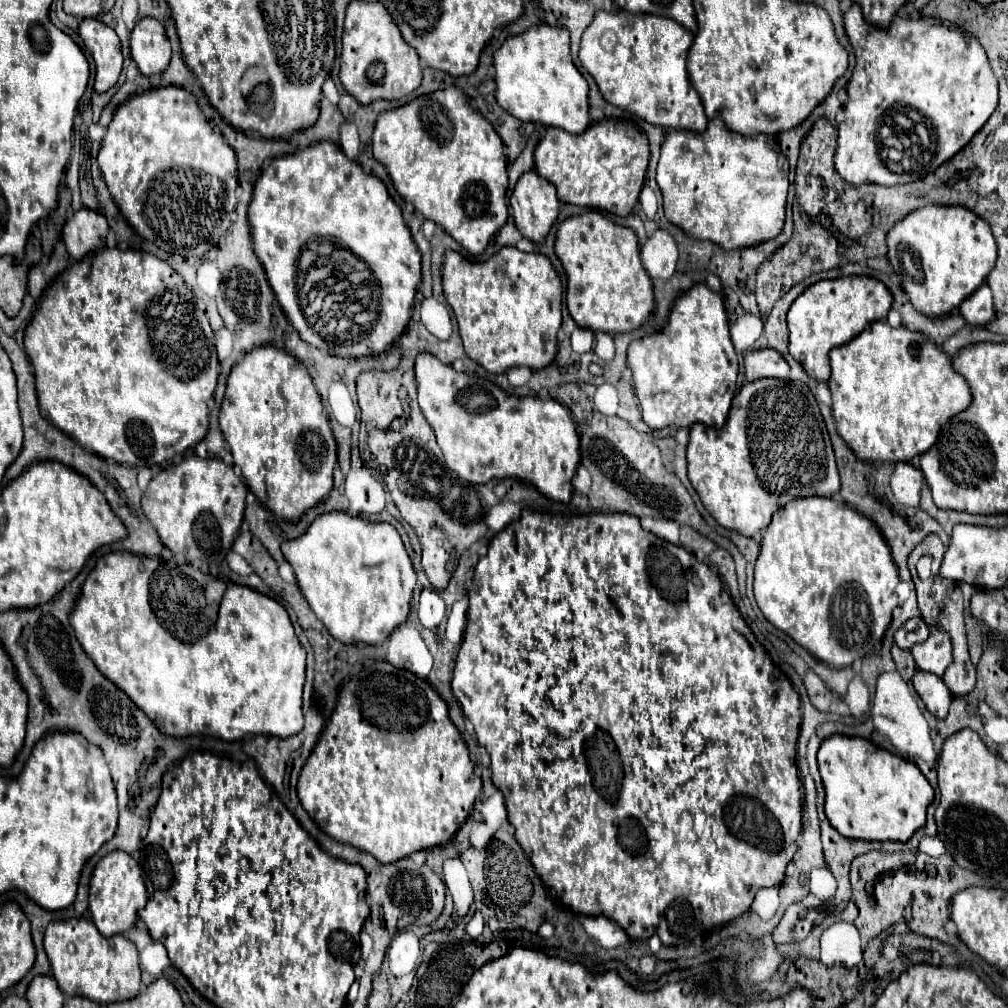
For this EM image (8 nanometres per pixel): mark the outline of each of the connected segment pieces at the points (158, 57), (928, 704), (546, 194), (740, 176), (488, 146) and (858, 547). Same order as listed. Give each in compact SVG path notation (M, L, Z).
M143 18L131 32L131 58L143 76L161 74L171 60L171 42L155 18Z
M919 670L917 676L913 678L913 686L915 686L915 692L919 694L919 698L923 700L925 708L935 718L945 718L947 716L947 710L949 710L949 704L951 704L953 696L939 676Z
M533 170L517 182L511 194L511 208L517 230L533 244L543 244L559 216L559 198L553 184Z
M719 116L713 118L701 134L669 130L661 144L661 158L657 166L657 184L663 194L665 218L679 226L689 238L711 240L723 250L751 248L775 238L785 224L785 202L789 192L789 168L779 166L779 156L781 150L775 136L757 134L755 138L745 138L741 134L733 134L725 128Z
M449 86L429 96L415 98L401 108L383 112L383 116L377 118L373 132L373 156L387 168L395 190L413 204L415 212L425 220L443 226L445 232L451 234L467 252L483 254L489 240L505 226L509 216L505 192L509 184L503 140L493 132L493 126L471 108L469 98L461 88Z
M813 496L813 498L805 498L805 500L795 500L795 502L789 502L785 504L785 508L777 510L773 514L773 520L771 524L767 526L765 534L763 534L763 540L761 540L761 554L755 562L755 600L757 600L757 606L759 610L763 612L763 616L773 624L777 626L779 630L783 630L785 634L789 634L799 646L803 646L805 650L809 650L809 654L833 668L845 668L845 666L851 666L857 658L863 658L867 656L869 652L873 652L879 644L881 644L881 638L891 622L891 616L893 616L893 610L897 608L897 594L895 594L895 588L899 584L899 572L897 572L897 566L893 564L893 556L889 552L889 546L885 544L885 538L881 536L879 528L865 516L861 516L855 508L849 508L847 504L843 504L841 500L837 498L819 498L819 496Z

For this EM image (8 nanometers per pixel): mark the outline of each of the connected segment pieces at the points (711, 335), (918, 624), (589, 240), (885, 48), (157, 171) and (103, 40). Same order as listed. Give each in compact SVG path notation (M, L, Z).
M695 284L691 290L683 292L673 302L669 324L659 334L631 342L627 350L627 364L637 384L637 398L641 402L643 420L649 428L681 428L697 422L721 428L737 390L737 354L729 336L729 318L723 298L719 294L713 294L705 284Z
M915 616L907 620L897 632L895 632L895 644L903 650L909 650L915 644L921 644L929 636L929 628L923 622L921 616Z
M597 212L567 218L555 238L555 252L567 274L567 308L577 326L591 332L633 332L655 312L653 282L639 258L637 234Z
M853 4L847 12L845 12L845 30L849 36L849 42L855 50L855 58L857 58L857 66L853 70L853 76L847 84L847 104L845 104L845 120L839 124L837 130L837 154L835 154L835 168L841 174L843 180L847 180L849 184L881 184L881 186L897 186L897 184L909 184L915 180L925 178L927 174L935 172L943 162L947 162L951 156L955 156L961 148L965 148L971 138L985 126L985 122L989 120L989 116L995 112L995 106L999 102L999 84L997 84L997 76L989 66L987 54L983 50L983 46L979 44L979 40L967 32L963 32L961 28L957 28L955 24L949 24L945 20L937 20L937 18L907 18L907 16L895 16L891 22L889 30L881 30L877 26L871 26L861 12L859 4Z
M165 86L165 88L149 88L141 94L135 94L133 98L129 98L127 102L123 102L109 128L107 128L107 134L101 142L101 150L99 150L99 156L97 156L97 162L99 162L99 168L101 168L101 174L103 174L103 180L115 200L115 204L119 206L121 214L129 220L129 224L135 228L135 232L139 236L143 236L145 240L149 242L155 242L161 250L165 252L173 252L173 254L179 254L183 258L191 258L191 256L197 256L197 258L203 258L211 248L215 248L227 234L229 226L231 226L231 212L235 210L235 204L237 204L237 156L235 156L235 150L223 140L221 132L217 128L213 128L209 124L209 120L203 116L201 108L197 106L197 100L191 92L179 88L179 86Z
M85 18L79 24L79 34L85 42L85 48L95 60L95 92L107 92L119 80L123 54L121 42L113 28L103 24L97 18Z

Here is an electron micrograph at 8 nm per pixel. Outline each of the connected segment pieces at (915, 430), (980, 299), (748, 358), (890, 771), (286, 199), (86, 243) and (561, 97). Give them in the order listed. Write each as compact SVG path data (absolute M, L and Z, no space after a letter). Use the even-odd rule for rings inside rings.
M877 320L867 326L847 344L829 352L833 396L833 418L839 436L849 444L859 460L869 462L909 462L913 456L927 452L949 418L971 404L971 392L963 376L959 376L949 356L927 340L921 332L911 332L905 326L893 328L887 320Z
M983 284L973 296L969 296L961 304L961 314L969 324L975 326L987 326L995 318L995 306L987 284Z
M751 350L745 354L745 378L749 382L761 378L789 378L789 364L783 360L779 352L767 350Z
M829 736L819 748L819 772L825 784L825 814L841 836L861 840L895 840L907 842L919 828L925 826L927 808L933 802L933 788L915 762L877 748L873 742L859 736Z
M323 140L323 142L317 142L317 144L313 144L313 146L309 146L301 152L295 152L291 156L275 158L271 162L271 166L261 172L261 176L255 184L253 198L251 198L251 204L249 204L249 224L251 224L255 254L265 268L267 280L269 280L285 316L289 318L289 322L293 324L293 328L297 332L315 330L329 344L329 350L335 356L349 356L349 358L379 356L379 354L387 352L401 338L401 334L405 332L409 318L411 318L411 308L413 308L417 286L421 284L421 254L417 250L417 244L411 238L407 224L403 222L401 208L389 196L385 184L377 176L365 174L363 168L357 162L349 160L337 144Z
M81 208L77 210L63 228L63 242L67 246L67 252L73 260L81 260L81 256L87 256L89 252L97 252L105 248L109 226L105 216Z
M541 24L541 28L529 28L521 36L511 36L495 52L495 70L497 102L513 118L555 126L571 134L581 134L591 124L587 80L573 64L565 28Z

